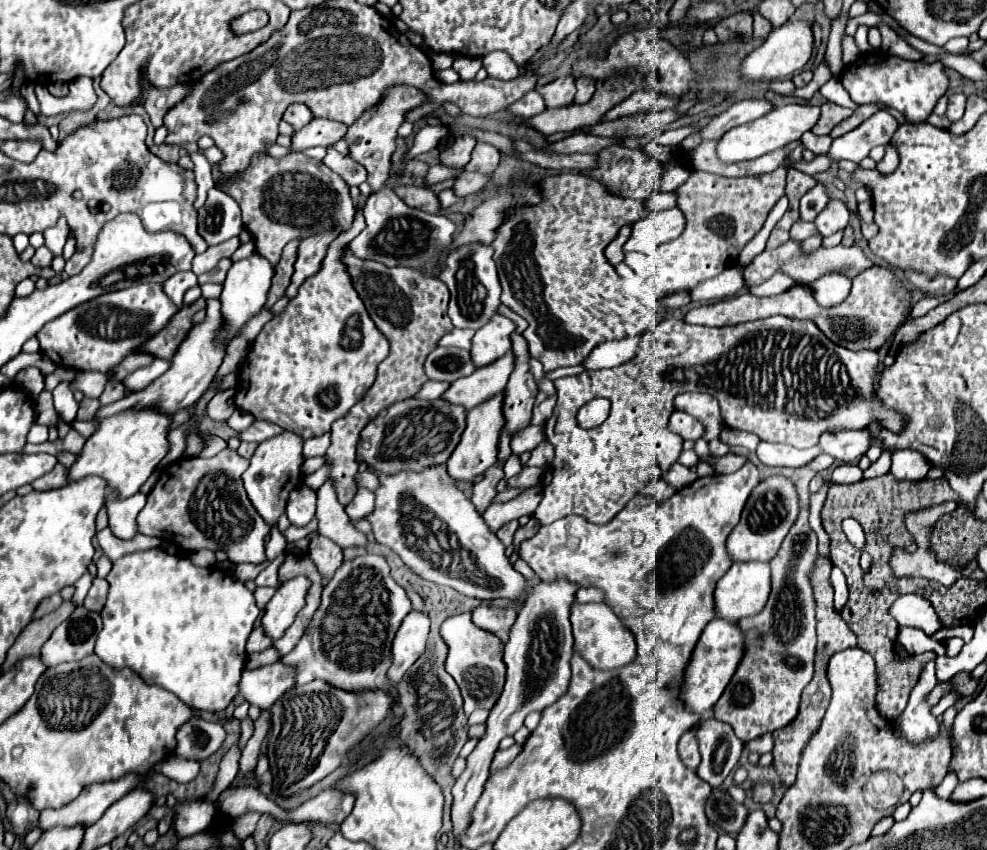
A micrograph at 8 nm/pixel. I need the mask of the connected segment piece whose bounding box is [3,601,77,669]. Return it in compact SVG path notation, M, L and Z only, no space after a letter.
M63 601L55 611L51 611L49 615L37 619L37 621L31 621L23 631L21 631L21 637L17 637L15 645L9 649L7 653L7 659L5 659L5 667L3 669L9 669L13 667L21 657L27 657L27 655L39 655L43 643L51 637L53 629L57 625L61 625L65 619L69 619L69 615L73 613L77 605L73 601Z

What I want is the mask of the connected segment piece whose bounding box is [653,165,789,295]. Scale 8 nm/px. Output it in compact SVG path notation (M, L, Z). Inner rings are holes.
M787 165L773 173L759 177L721 177L711 173L691 173L691 177L677 187L677 207L685 215L685 231L657 249L655 289L665 295L691 291L699 281L715 277L717 273L735 265L741 249L763 227L773 205L785 195Z

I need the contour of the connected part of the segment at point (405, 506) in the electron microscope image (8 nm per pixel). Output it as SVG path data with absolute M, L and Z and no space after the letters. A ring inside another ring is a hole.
M445 465L425 469L425 473L397 473L377 477L381 487L375 491L375 511L369 515L375 541L391 547L415 575L437 585L453 587L459 593L475 599L513 599L525 593L525 577L511 567L505 555L505 545L497 539L495 533L491 533L469 497L457 491Z

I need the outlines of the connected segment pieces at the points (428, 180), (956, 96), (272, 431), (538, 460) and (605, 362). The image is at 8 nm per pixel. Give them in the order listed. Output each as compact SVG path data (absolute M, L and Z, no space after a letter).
M431 165L431 167L427 169L427 173L425 173L425 187L431 187L433 183L458 177L463 172L465 172L465 167L461 169L451 169L443 165Z
M953 93L949 97L949 107L947 107L947 117L951 121L959 121L963 117L963 111L965 111L965 95L963 93Z
M255 421L249 429L245 429L243 433L239 433L237 437L241 441L253 441L253 443L261 443L265 439L271 439L275 435L279 435L283 429L277 424L268 421Z
M543 441L541 445L537 445L537 449L531 451L531 459L523 465L523 467L543 467L543 463L553 461L553 447Z
M625 337L619 341L601 343L582 363L587 369L611 369L623 365L635 357L639 337Z

